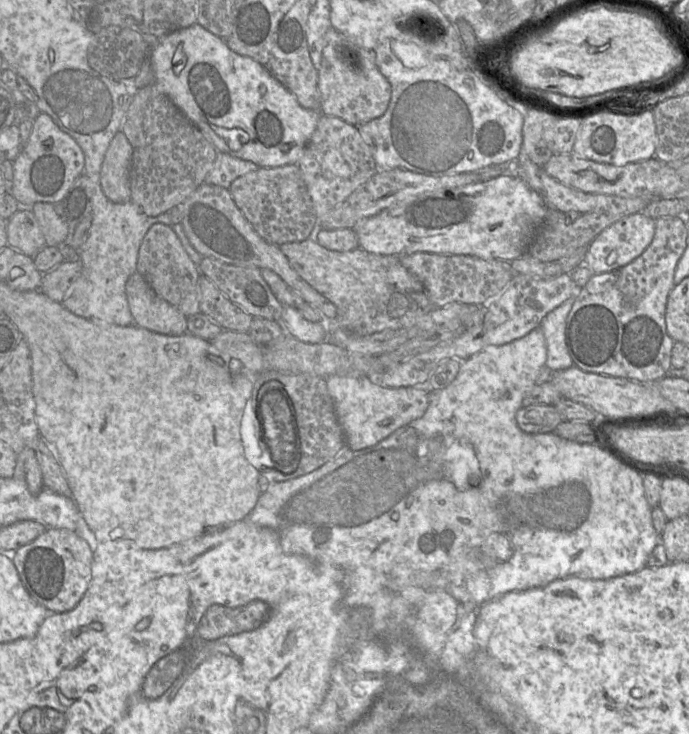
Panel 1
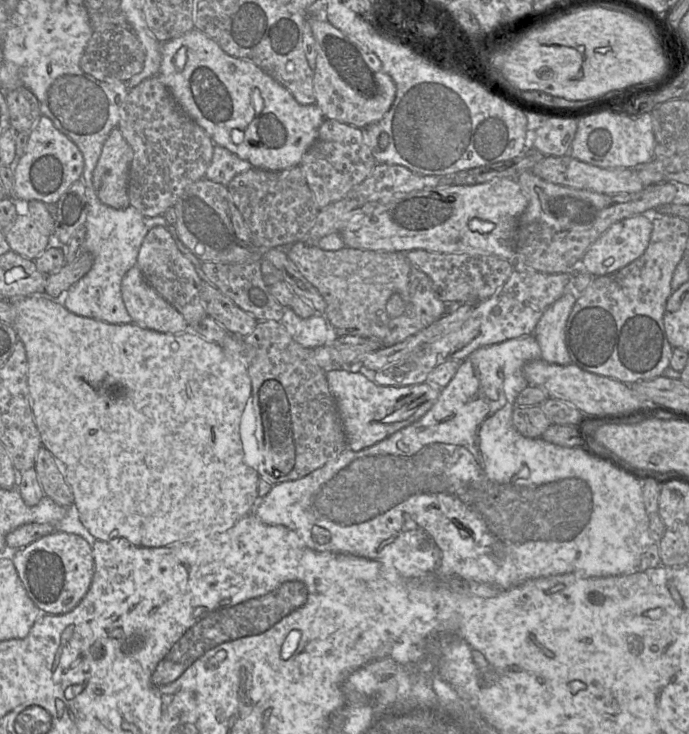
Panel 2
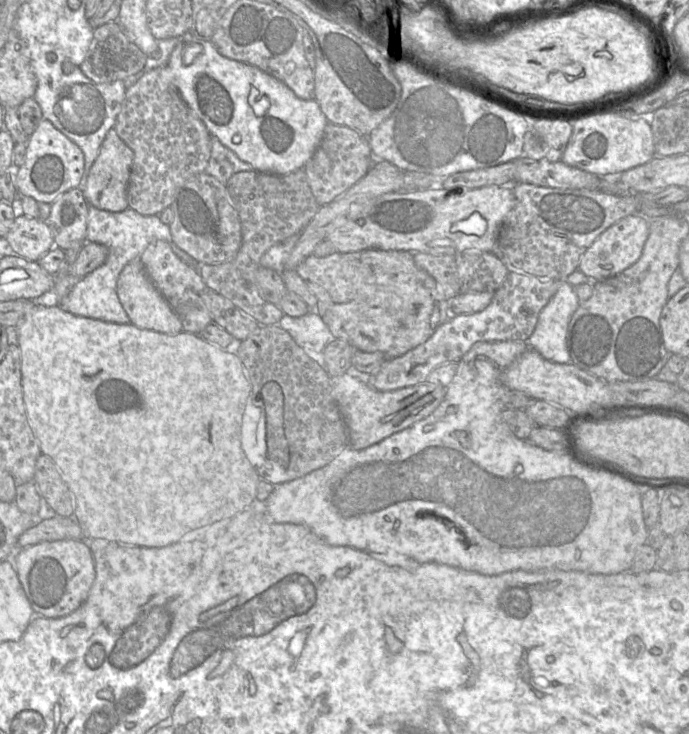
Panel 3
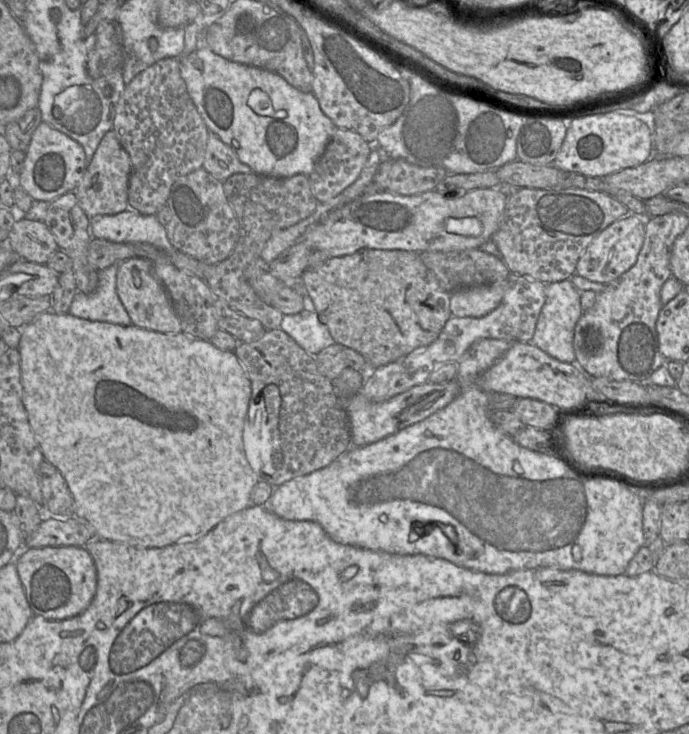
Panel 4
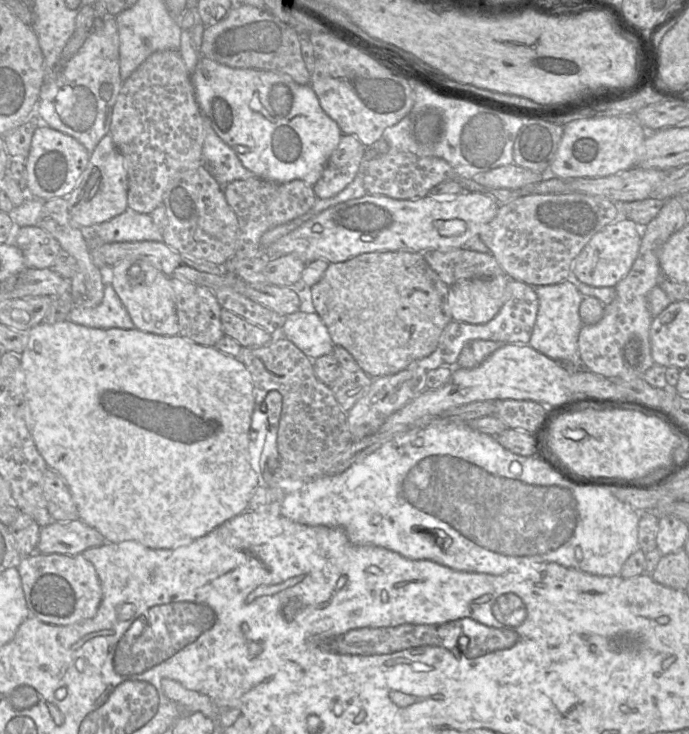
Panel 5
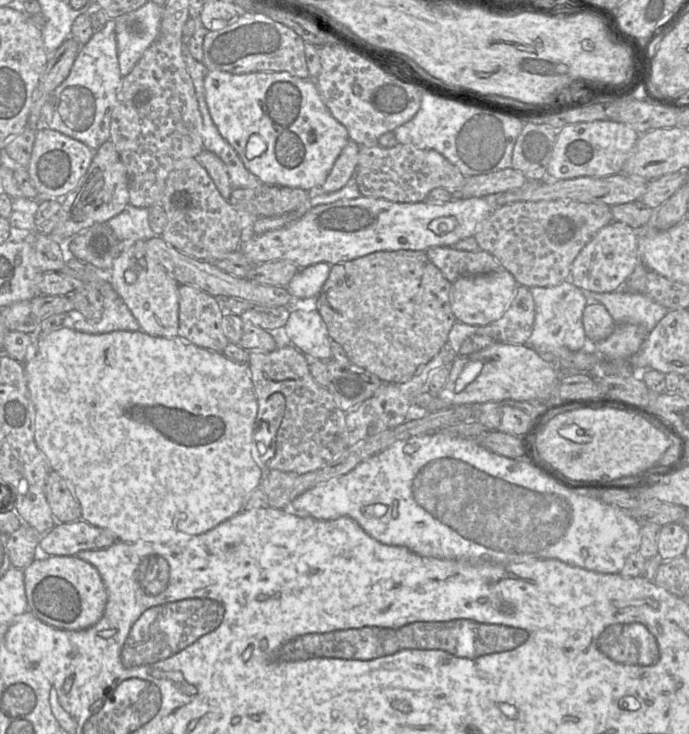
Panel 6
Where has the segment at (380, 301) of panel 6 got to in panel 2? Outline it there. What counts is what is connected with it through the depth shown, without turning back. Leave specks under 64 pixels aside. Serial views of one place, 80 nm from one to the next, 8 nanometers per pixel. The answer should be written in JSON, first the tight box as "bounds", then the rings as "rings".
{"bounds":[286,242,449,347],"rings":[[[296,242],[286,247],[286,253],[324,298],[324,316],[338,337],[368,337],[389,347],[429,327],[449,311],[449,305],[437,297],[431,279],[415,268],[404,252],[347,247],[326,251],[317,244]]]}

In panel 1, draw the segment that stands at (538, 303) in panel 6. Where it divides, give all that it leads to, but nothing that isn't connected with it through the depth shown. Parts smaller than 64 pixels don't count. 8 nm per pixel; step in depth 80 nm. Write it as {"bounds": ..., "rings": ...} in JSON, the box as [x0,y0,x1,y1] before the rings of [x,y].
{"bounds":[541,298,575,372],"rings":[[[569,298],[549,312],[541,321],[547,343],[546,371],[556,372],[574,365],[566,343],[566,320],[575,298]]]}

